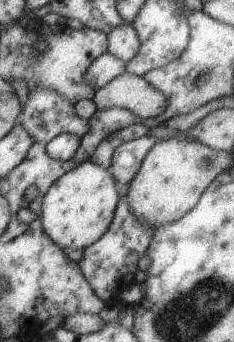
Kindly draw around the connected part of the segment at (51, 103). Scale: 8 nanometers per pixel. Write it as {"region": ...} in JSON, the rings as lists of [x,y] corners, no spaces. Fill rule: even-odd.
{"region":[[[33,88],[28,94],[19,122],[31,134],[35,143],[46,144],[61,133],[85,136],[89,119],[79,118],[67,98],[55,94],[51,88]]]}

